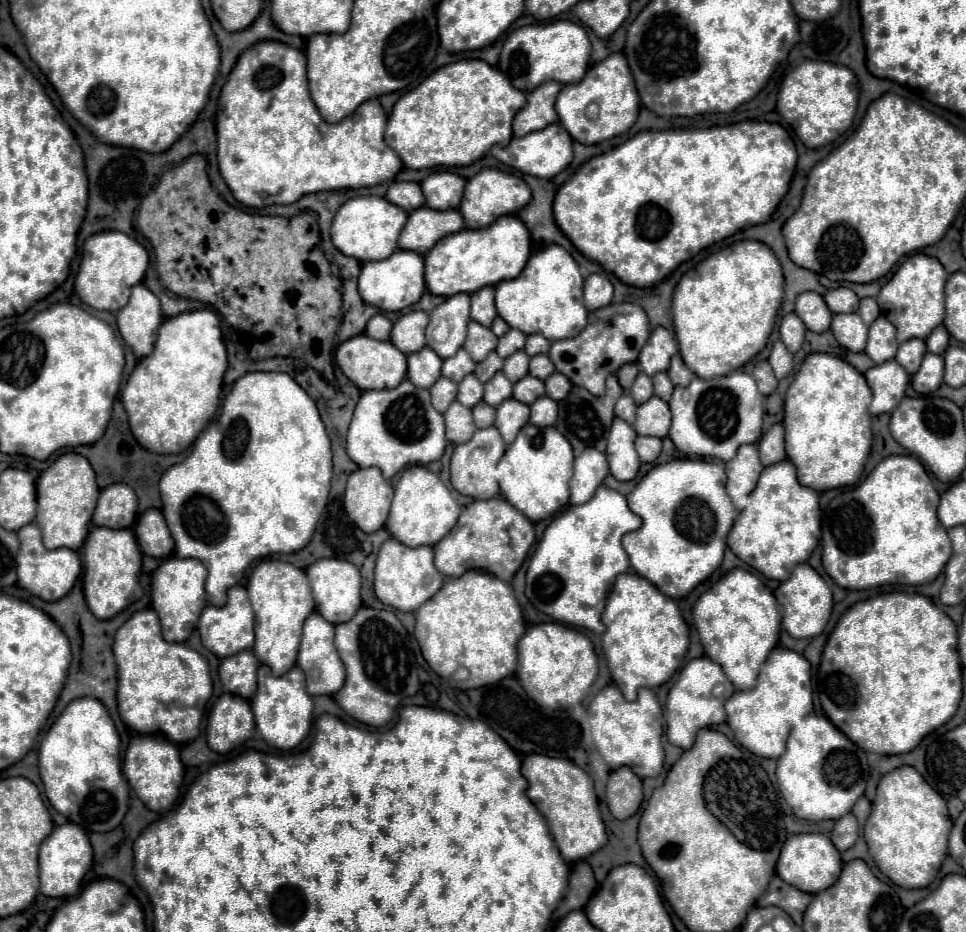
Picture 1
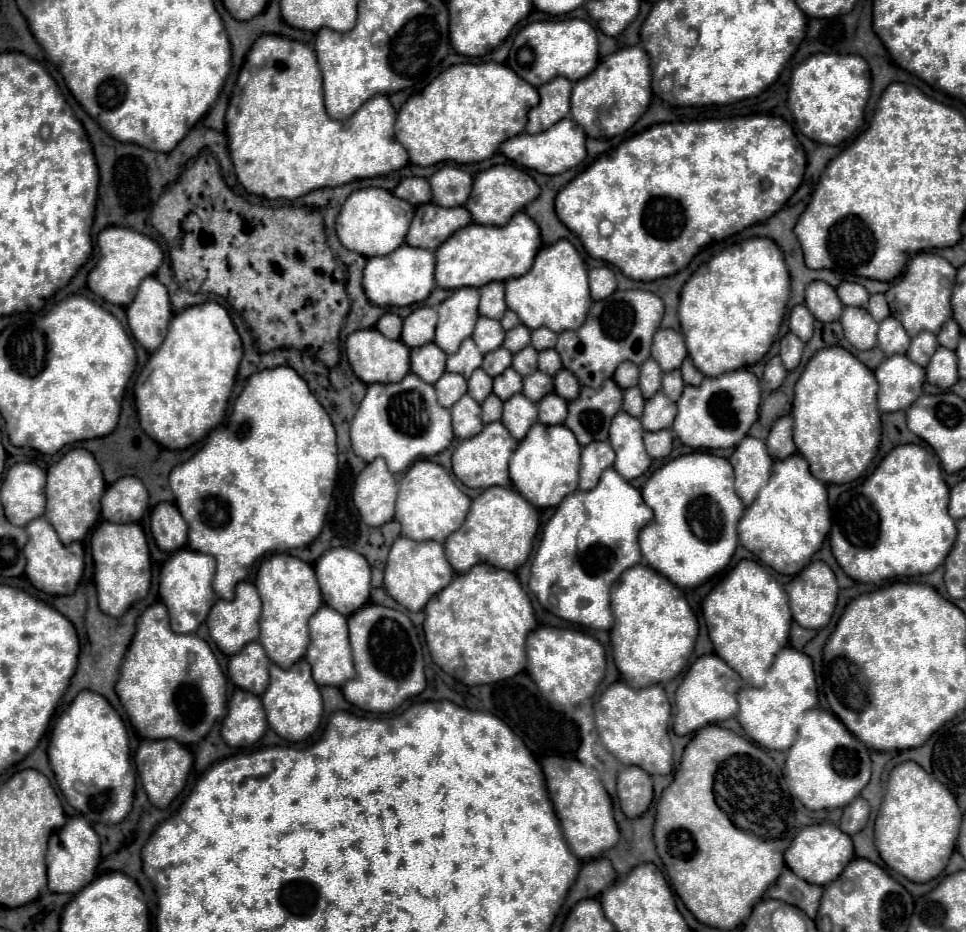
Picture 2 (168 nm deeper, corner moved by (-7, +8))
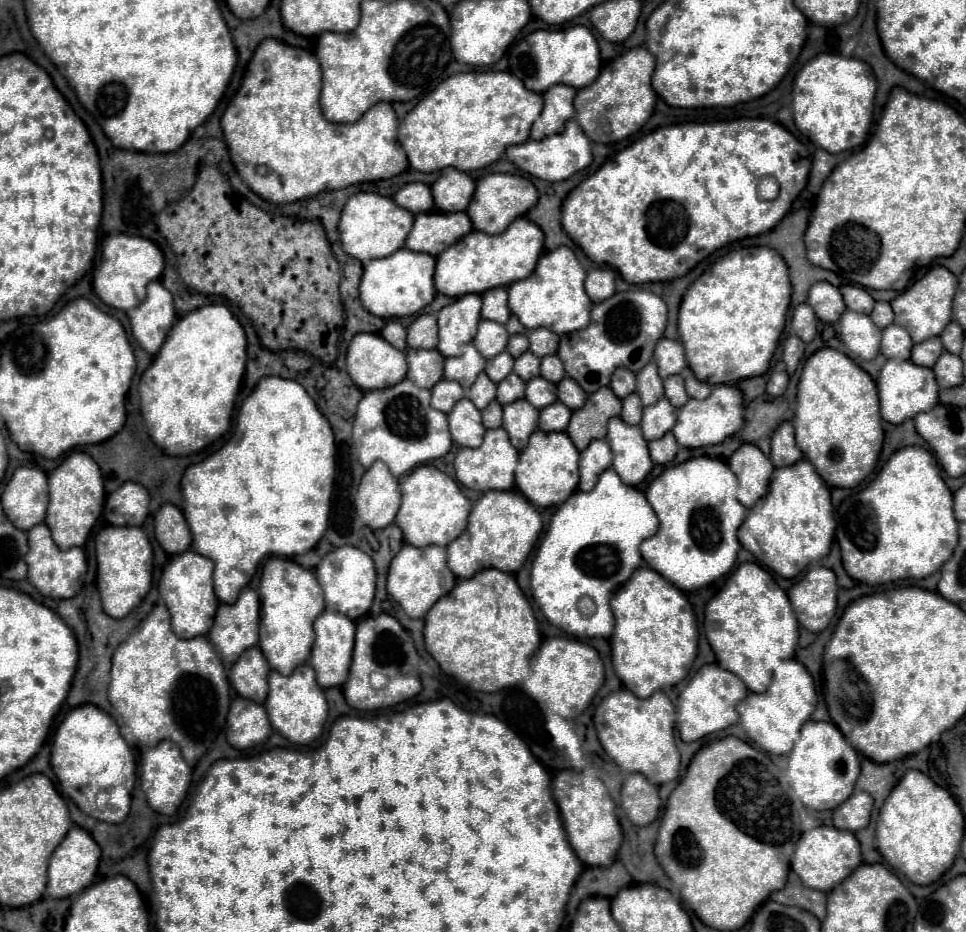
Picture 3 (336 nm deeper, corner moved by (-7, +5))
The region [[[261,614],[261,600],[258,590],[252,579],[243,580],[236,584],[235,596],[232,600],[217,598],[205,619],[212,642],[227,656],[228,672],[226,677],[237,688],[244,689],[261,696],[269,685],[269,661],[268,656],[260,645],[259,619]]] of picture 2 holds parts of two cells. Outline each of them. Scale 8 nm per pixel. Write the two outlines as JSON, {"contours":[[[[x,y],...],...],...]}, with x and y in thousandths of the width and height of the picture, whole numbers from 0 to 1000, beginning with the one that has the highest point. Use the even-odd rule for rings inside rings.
{"contours":[[[[261,621],[244,627],[243,639],[240,644],[225,642],[212,664],[219,689],[235,704],[247,701],[255,691],[267,688],[269,682],[268,664],[270,644]]],[[[261,688],[243,703],[237,704],[234,726],[245,738],[270,747],[278,735],[277,704],[268,688]]]]}

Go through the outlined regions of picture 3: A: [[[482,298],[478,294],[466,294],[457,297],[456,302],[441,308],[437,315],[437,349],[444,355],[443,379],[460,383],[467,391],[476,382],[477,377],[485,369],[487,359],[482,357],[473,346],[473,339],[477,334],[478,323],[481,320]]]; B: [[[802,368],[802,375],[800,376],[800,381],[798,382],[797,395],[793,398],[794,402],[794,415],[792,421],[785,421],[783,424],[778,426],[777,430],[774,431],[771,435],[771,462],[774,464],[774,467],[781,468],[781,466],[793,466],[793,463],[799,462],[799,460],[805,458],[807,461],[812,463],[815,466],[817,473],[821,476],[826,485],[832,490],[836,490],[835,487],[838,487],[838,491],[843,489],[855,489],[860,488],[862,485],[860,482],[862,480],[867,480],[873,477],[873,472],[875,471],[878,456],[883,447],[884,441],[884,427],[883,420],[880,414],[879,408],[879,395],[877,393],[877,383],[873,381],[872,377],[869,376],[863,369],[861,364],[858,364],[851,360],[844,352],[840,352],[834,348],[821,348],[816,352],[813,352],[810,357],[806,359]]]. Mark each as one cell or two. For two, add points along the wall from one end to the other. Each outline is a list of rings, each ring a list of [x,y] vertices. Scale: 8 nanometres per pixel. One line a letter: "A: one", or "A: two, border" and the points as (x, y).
A: two, border (472, 343), (467, 343), (461, 349), (460, 355), (445, 357)
B: two, border (791, 421), (794, 441), (804, 457)

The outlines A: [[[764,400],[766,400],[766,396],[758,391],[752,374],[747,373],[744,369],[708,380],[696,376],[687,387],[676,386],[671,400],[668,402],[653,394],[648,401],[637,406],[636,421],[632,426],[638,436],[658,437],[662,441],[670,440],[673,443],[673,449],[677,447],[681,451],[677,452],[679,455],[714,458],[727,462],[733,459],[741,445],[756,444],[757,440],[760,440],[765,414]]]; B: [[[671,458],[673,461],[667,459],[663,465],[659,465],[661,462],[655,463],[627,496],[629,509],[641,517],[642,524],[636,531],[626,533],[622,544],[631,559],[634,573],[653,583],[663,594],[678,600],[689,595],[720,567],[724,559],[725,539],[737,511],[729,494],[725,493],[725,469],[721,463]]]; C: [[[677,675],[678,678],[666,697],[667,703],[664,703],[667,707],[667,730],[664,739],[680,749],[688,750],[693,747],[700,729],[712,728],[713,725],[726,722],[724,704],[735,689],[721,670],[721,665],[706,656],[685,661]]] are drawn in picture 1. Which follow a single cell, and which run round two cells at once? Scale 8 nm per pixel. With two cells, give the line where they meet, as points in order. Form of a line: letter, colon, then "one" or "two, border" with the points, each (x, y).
A: two, border (668, 402), (671, 422), (667, 431), (667, 438)
B: one
C: one

